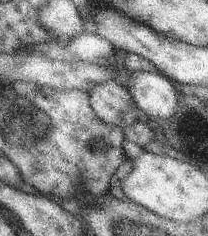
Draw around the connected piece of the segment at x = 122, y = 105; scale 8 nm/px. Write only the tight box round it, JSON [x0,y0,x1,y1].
[90,80,135,128]

